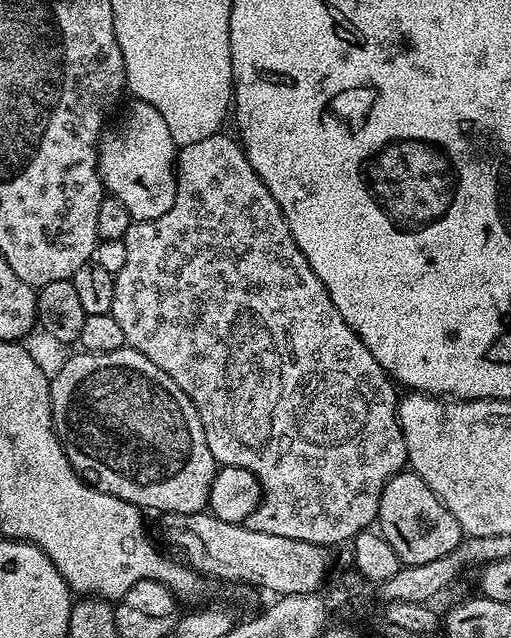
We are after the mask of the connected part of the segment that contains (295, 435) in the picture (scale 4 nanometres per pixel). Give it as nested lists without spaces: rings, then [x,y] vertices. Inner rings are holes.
[[[220,131],[209,135],[209,139],[200,139],[197,143],[189,143],[182,146],[178,150],[177,164],[175,166],[175,198],[173,199],[173,207],[169,207],[169,211],[165,211],[165,215],[161,215],[161,219],[132,223],[129,231],[123,236],[121,242],[122,248],[124,247],[123,266],[120,267],[119,273],[117,269],[114,274],[115,286],[113,287],[113,303],[111,304],[110,315],[113,319],[117,319],[118,326],[121,327],[121,331],[125,334],[125,339],[127,340],[126,348],[135,349],[141,355],[145,355],[145,359],[149,359],[157,367],[161,367],[161,371],[165,371],[165,375],[169,375],[169,379],[173,379],[173,383],[177,383],[177,387],[181,387],[181,391],[185,391],[189,395],[189,399],[197,411],[198,418],[201,419],[203,424],[205,443],[209,443],[209,451],[215,456],[216,462],[220,466],[236,465],[243,470],[249,470],[258,479],[261,500],[255,509],[255,513],[249,515],[249,519],[245,523],[247,529],[249,531],[265,531],[265,535],[285,535],[285,539],[301,539],[305,543],[313,543],[314,545],[336,547],[335,545],[341,544],[342,541],[350,542],[357,534],[370,530],[376,524],[383,488],[389,483],[391,477],[394,477],[396,473],[407,465],[407,448],[405,447],[403,432],[399,426],[399,415],[397,412],[396,386],[393,384],[392,378],[388,377],[387,372],[381,367],[381,363],[377,363],[377,359],[373,359],[373,351],[369,351],[369,347],[365,347],[365,343],[361,343],[359,336],[349,327],[349,323],[345,323],[345,319],[341,319],[341,311],[337,311],[333,299],[329,299],[329,291],[325,291],[321,279],[317,279],[313,267],[309,267],[309,259],[305,259],[301,247],[297,247],[297,243],[289,231],[289,223],[285,219],[277,199],[273,199],[273,195],[269,195],[269,187],[265,187],[265,183],[255,174],[249,159],[243,154],[242,144],[234,136],[231,136],[232,138],[226,137],[225,134],[226,132]]]

